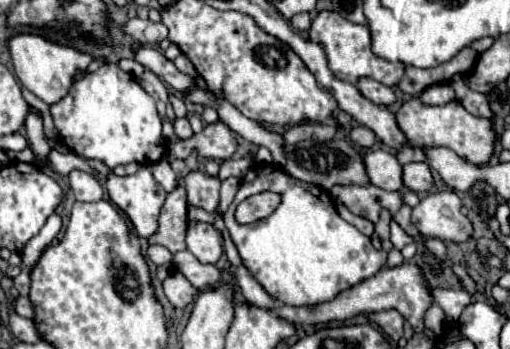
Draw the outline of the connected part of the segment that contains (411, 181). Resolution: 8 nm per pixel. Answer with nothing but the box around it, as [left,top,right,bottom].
[404,162,434,192]

